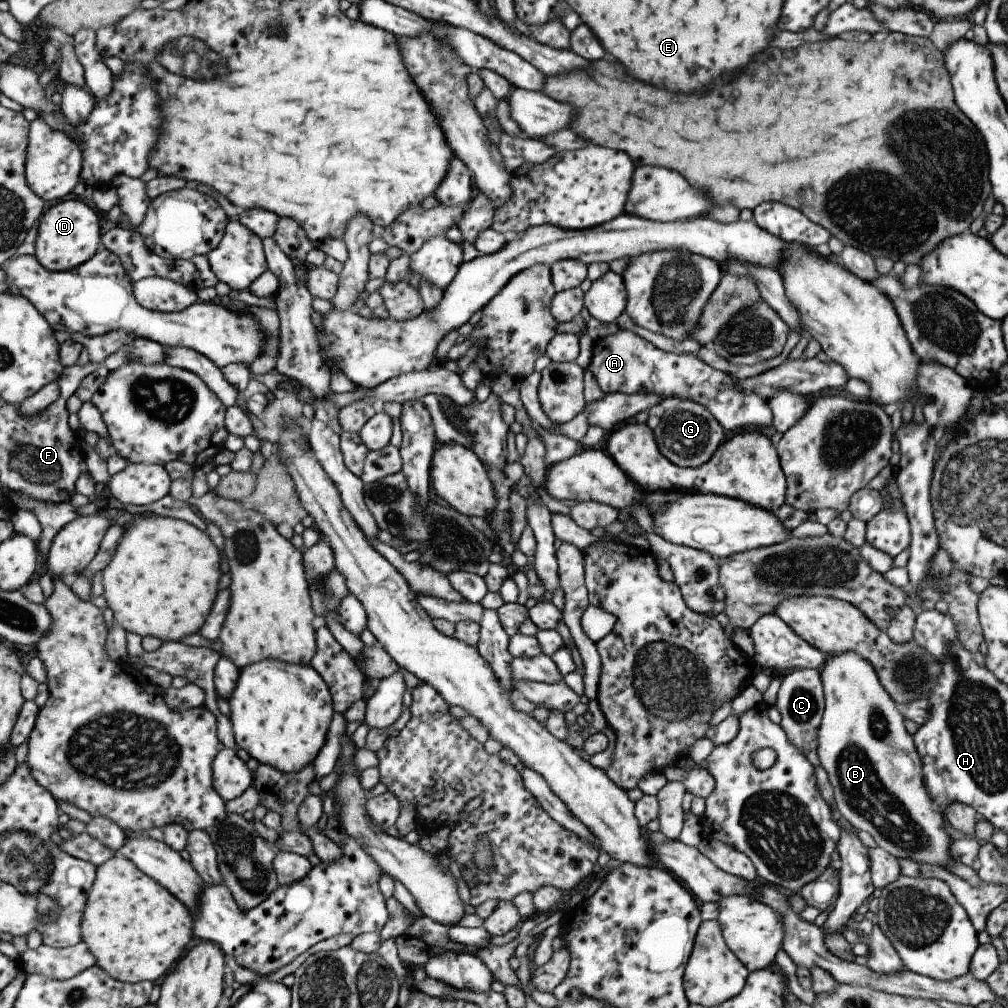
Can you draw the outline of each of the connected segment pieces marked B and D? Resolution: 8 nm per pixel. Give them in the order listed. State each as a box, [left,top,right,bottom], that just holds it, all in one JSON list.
[[816,650,952,864],[36,197,103,271]]

